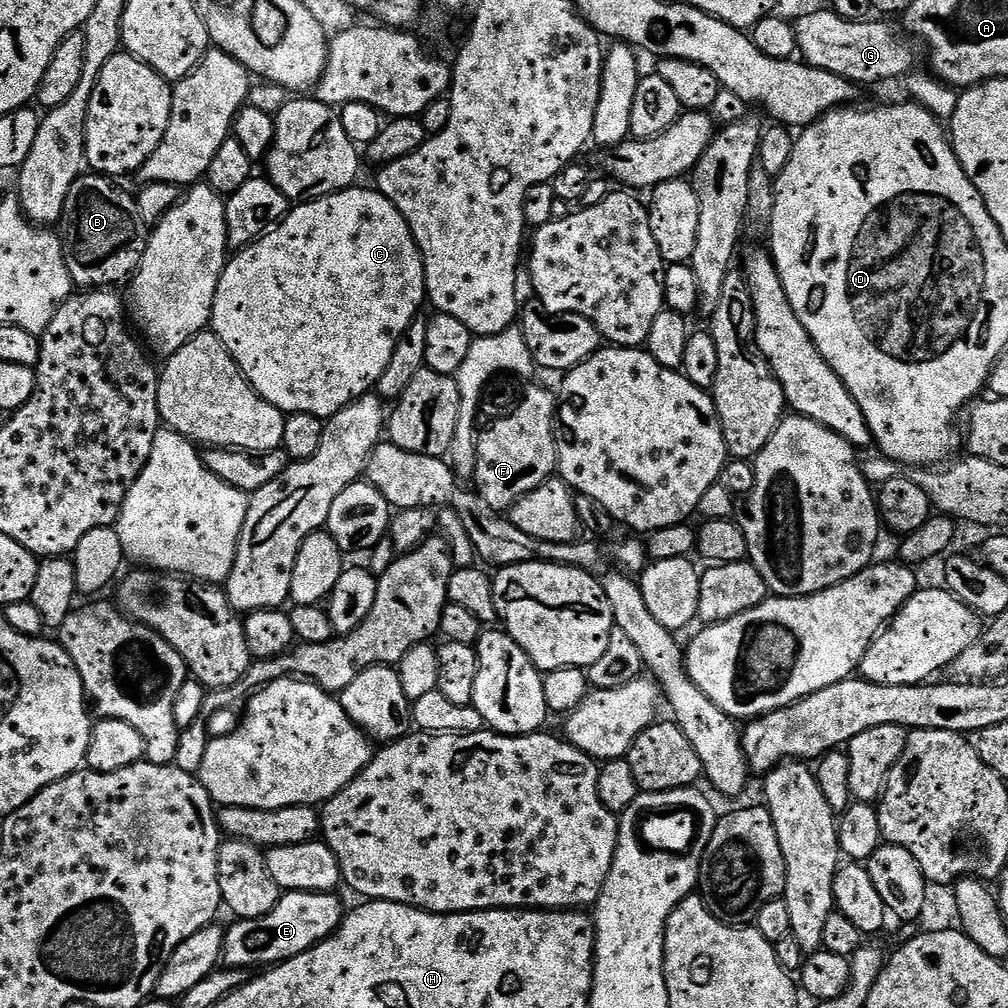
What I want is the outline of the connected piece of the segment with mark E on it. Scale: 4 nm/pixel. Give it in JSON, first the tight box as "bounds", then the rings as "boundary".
{"bounds":[223,891,346,970],"boundary":[[[285,891],[280,897],[280,901],[274,906],[274,910],[270,910],[270,914],[262,914],[262,918],[250,918],[249,920],[237,919],[232,922],[236,924],[227,925],[224,934],[223,963],[229,968],[255,970],[259,964],[264,964],[263,966],[282,964],[285,960],[310,950],[315,944],[321,944],[344,921],[346,907],[344,908],[343,902],[338,897],[336,892]]]}

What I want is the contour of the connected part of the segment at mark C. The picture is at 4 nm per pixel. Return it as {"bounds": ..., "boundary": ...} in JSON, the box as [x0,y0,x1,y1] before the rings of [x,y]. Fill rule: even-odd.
{"bounds":[211,187,426,418],"boundary":[[[360,187],[345,188],[343,192],[332,192],[317,200],[297,203],[279,224],[247,248],[239,249],[225,263],[220,275],[218,290],[214,294],[211,331],[224,343],[242,374],[252,384],[252,389],[285,414],[305,412],[327,418],[342,411],[347,404],[353,404],[361,396],[369,395],[382,378],[382,370],[386,370],[390,363],[398,342],[404,337],[404,331],[421,315],[420,307],[426,304],[424,259],[420,256],[420,248],[416,245],[406,218],[402,218],[394,202],[387,200],[379,190],[372,189],[371,192],[368,188]]]}

